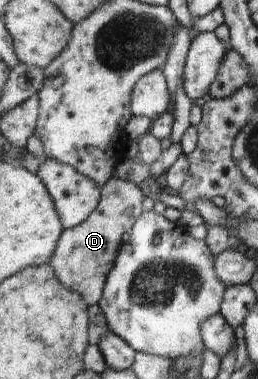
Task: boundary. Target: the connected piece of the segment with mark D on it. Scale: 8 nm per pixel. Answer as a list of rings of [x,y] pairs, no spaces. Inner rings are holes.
[[[121,177],[111,178],[101,188],[97,210],[77,227],[63,230],[60,234],[49,263],[63,286],[80,293],[87,304],[101,302],[107,277],[124,245],[123,236],[131,232],[138,216],[143,214],[143,204],[147,204],[147,196],[139,188],[139,183]]]

